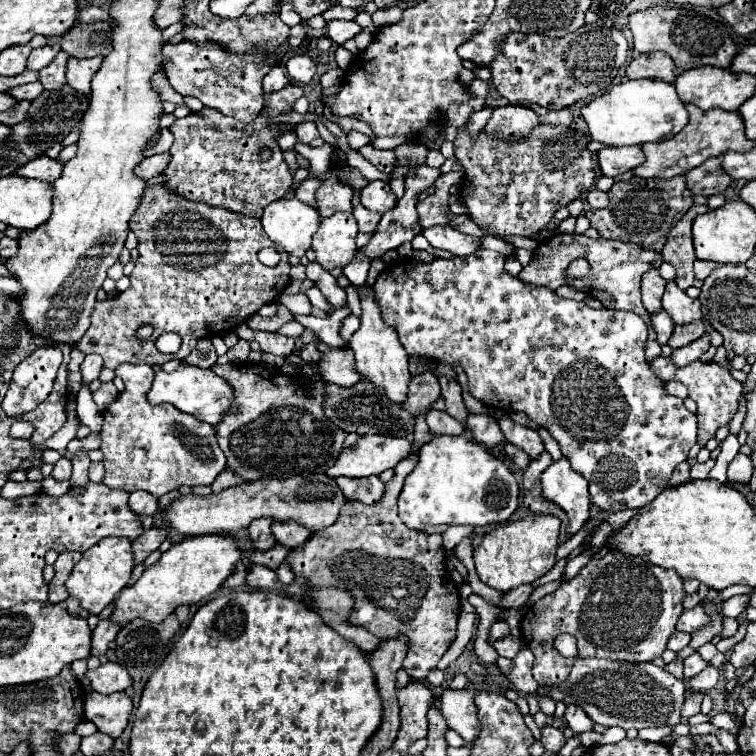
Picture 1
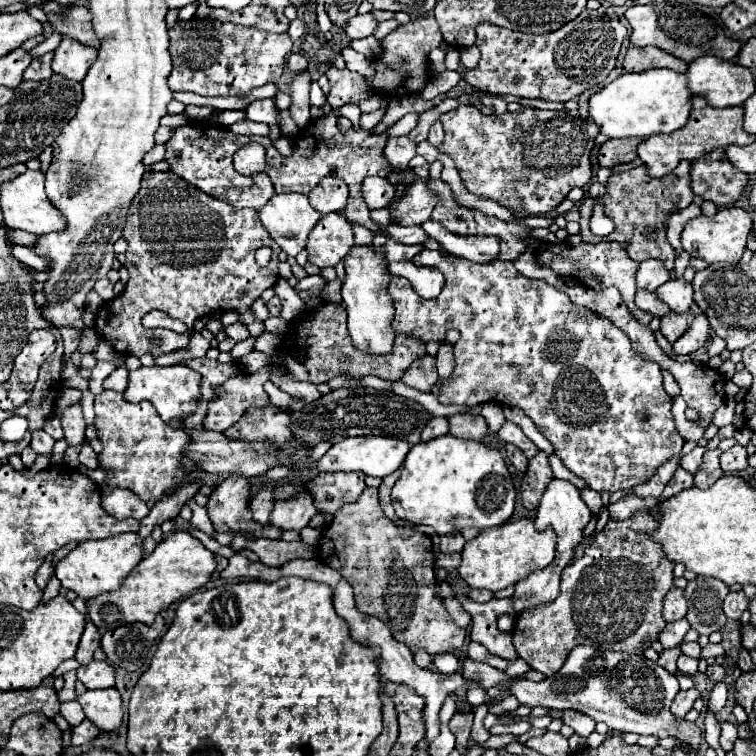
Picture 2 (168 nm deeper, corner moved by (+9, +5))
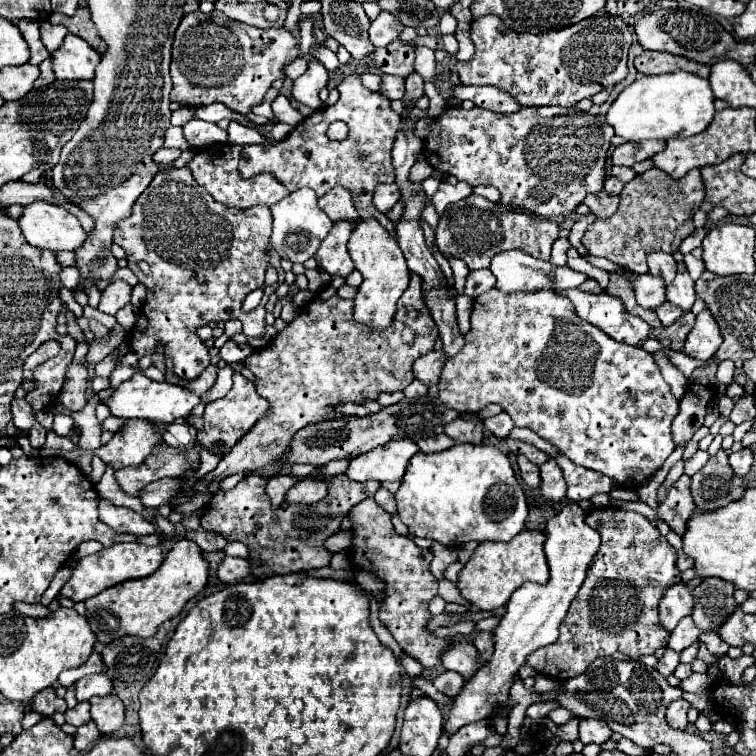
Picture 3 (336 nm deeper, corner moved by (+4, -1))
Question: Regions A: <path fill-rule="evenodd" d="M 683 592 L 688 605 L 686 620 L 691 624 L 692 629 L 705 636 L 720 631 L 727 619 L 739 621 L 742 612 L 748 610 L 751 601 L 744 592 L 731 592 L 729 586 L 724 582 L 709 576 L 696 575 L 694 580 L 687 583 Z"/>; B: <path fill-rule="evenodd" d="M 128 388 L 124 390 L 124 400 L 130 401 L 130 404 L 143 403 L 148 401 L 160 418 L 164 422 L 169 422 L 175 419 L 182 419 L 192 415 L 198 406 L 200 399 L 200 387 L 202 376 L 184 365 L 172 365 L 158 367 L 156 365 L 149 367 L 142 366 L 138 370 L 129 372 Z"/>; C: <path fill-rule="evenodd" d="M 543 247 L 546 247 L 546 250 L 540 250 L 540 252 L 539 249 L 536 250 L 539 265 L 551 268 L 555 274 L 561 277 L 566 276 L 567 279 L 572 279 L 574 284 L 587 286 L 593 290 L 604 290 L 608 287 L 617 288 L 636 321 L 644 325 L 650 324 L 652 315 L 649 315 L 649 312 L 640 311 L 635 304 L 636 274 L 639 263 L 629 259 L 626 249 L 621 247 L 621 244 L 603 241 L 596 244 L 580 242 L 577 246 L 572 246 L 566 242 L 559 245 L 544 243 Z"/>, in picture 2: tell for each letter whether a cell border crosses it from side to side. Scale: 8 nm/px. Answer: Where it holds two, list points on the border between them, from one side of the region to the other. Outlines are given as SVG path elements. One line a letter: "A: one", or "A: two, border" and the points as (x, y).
A: two, border (730, 592), (722, 602), (722, 610), (727, 618)
B: one
C: one

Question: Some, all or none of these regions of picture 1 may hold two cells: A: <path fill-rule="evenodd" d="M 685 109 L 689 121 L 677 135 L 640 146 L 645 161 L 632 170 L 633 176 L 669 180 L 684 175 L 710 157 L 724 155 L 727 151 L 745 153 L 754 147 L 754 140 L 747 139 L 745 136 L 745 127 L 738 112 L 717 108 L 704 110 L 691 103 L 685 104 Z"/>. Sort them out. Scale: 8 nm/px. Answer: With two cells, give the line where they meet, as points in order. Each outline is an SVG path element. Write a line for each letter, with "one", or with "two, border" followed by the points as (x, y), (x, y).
A: one

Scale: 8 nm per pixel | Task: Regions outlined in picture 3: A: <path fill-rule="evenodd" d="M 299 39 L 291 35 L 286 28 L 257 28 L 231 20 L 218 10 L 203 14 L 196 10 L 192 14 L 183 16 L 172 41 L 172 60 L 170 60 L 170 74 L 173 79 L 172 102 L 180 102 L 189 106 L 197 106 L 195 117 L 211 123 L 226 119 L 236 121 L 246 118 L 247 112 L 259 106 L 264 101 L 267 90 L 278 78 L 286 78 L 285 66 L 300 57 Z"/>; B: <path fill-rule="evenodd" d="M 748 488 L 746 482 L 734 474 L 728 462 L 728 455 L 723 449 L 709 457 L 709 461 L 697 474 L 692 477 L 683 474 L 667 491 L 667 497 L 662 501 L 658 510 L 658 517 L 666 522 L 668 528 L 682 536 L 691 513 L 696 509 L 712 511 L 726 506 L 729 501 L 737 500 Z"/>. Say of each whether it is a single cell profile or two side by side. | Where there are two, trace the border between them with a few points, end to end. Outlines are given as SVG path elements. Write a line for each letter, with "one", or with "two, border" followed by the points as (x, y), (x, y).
A: two, border (197, 107), (218, 101), (244, 115)
B: two, border (691, 477), (690, 492), (696, 508)

